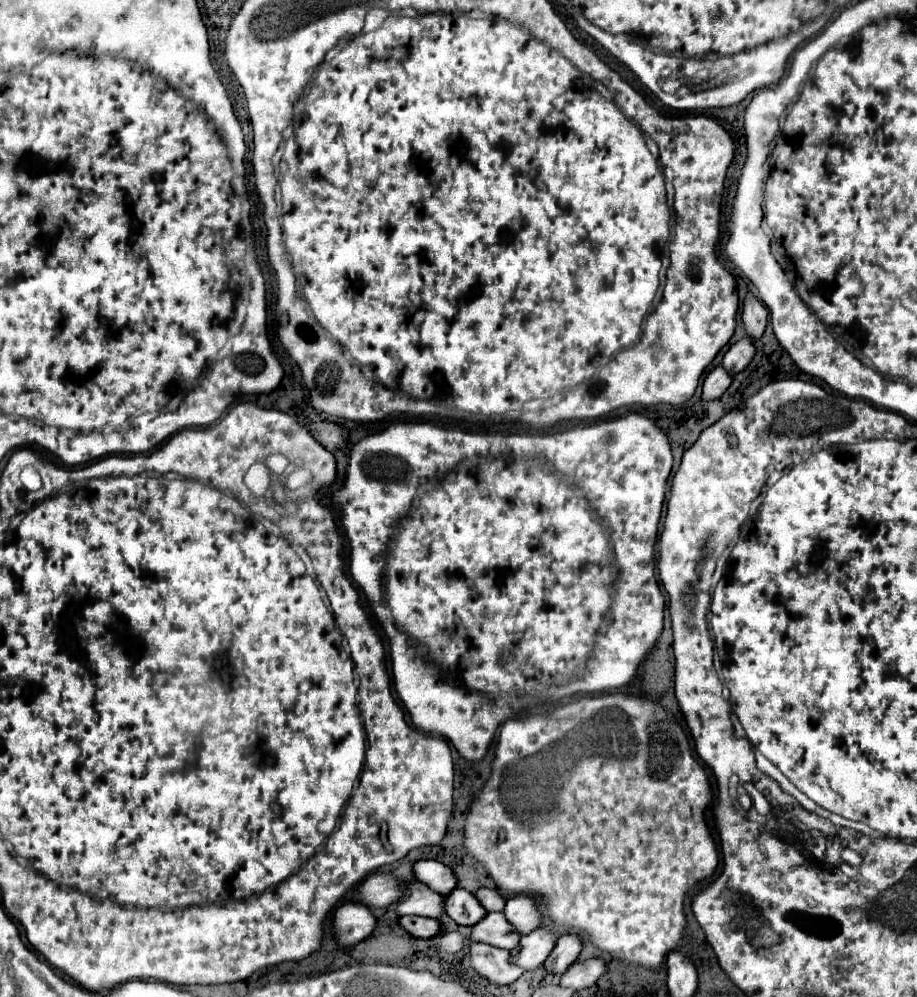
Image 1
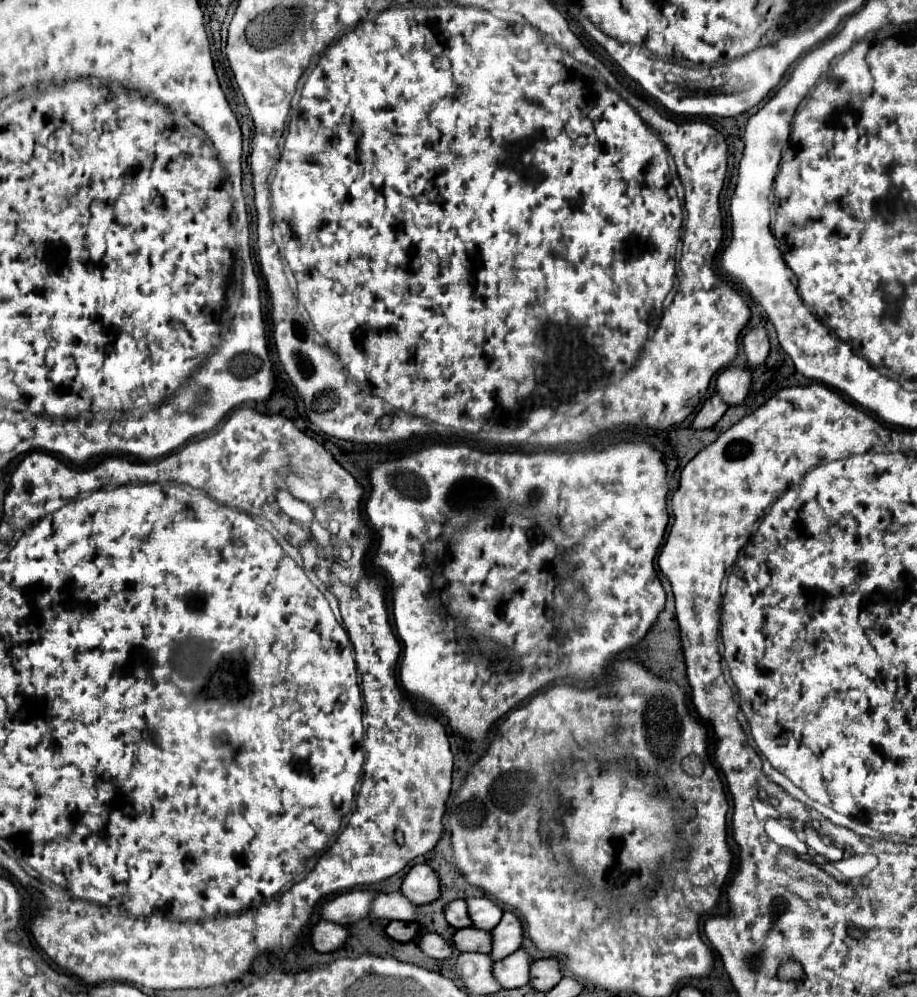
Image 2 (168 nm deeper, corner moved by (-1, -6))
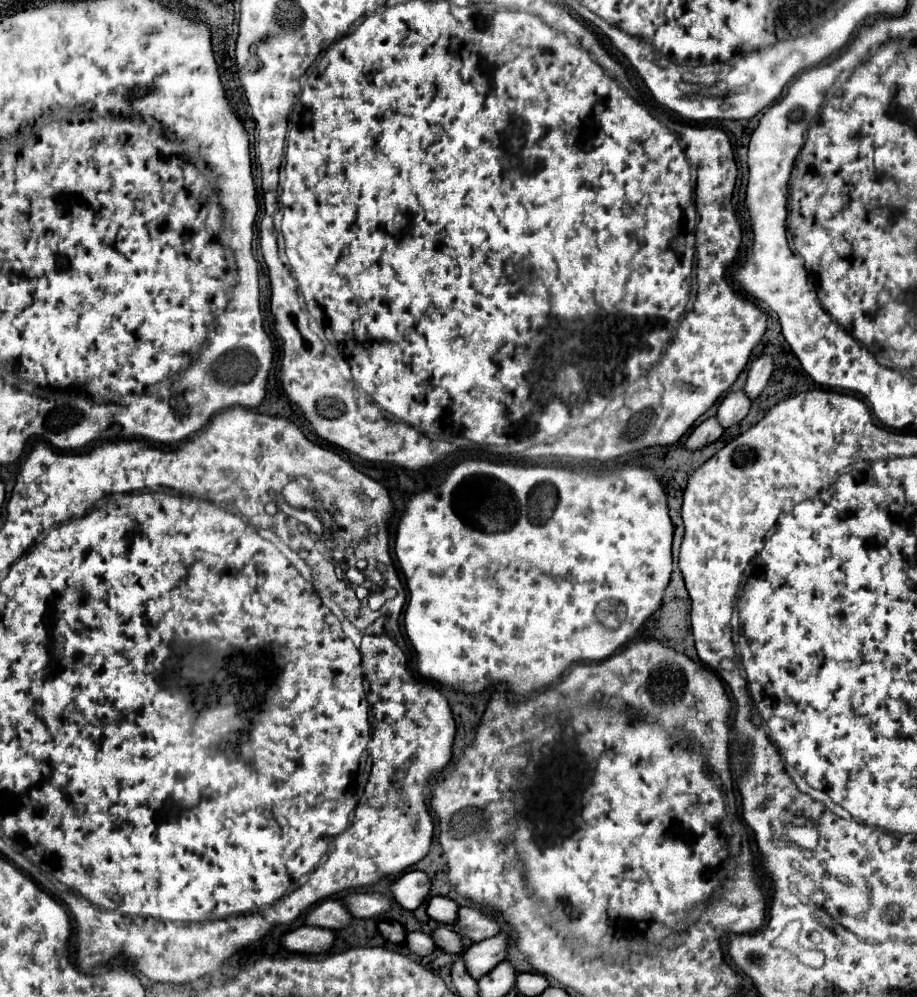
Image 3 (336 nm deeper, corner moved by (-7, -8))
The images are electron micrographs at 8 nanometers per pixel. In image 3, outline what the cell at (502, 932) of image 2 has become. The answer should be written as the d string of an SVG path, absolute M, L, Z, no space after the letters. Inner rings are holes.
M504 934L492 936L488 940L476 942L470 948L466 948L462 952L462 960L468 968L470 976L476 976L476 980L484 974L488 974L496 964L500 964L506 958L506 948L508 948L508 940Z

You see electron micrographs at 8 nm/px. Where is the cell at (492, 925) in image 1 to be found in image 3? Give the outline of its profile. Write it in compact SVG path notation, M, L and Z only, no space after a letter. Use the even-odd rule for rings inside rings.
M448 926L436 928L436 930L432 932L432 940L434 940L436 948L442 948L444 952L450 952L450 954L462 954L462 952L464 952L460 934L454 932L454 930L448 928Z

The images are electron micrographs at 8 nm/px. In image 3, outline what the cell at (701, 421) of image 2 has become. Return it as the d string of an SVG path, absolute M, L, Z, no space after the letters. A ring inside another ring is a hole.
M708 418L700 426L696 426L694 432L688 436L686 448L688 450L698 450L698 448L702 448L706 444L712 444L720 436L722 436L722 426L718 424L716 418Z

